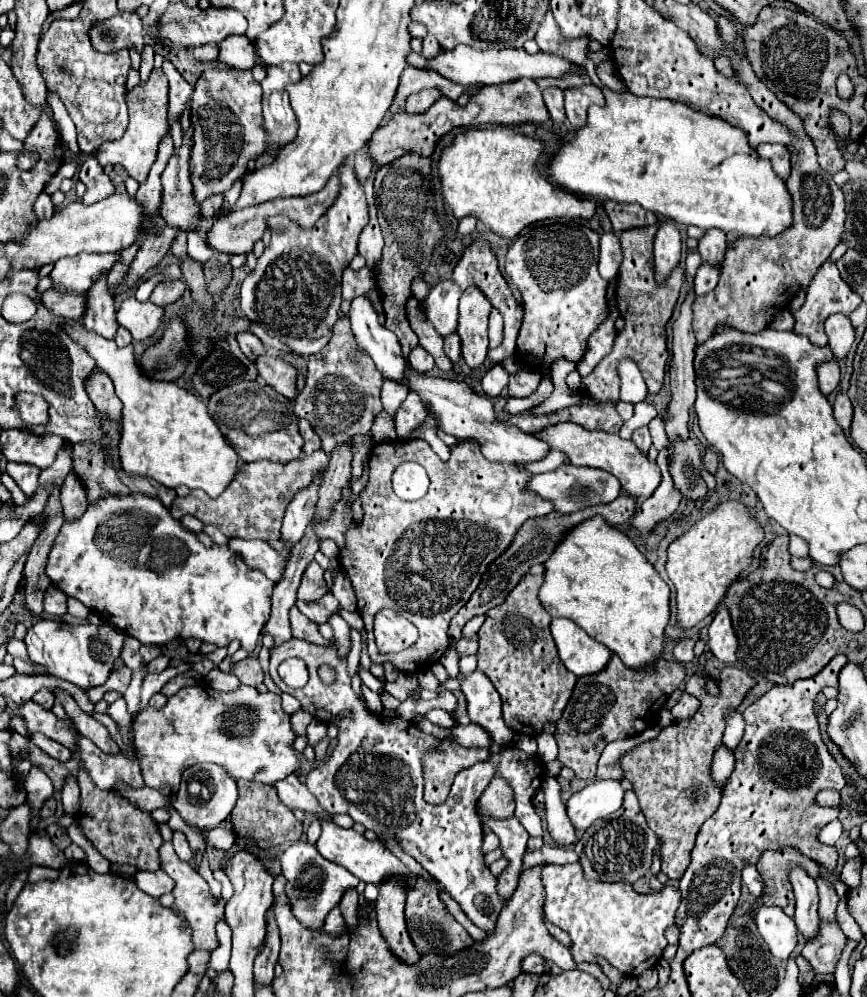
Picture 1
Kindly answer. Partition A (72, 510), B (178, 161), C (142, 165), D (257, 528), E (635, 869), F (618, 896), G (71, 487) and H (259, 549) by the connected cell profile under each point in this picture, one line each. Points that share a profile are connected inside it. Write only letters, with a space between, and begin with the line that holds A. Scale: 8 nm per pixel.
A G
B
C
D
E
F
H

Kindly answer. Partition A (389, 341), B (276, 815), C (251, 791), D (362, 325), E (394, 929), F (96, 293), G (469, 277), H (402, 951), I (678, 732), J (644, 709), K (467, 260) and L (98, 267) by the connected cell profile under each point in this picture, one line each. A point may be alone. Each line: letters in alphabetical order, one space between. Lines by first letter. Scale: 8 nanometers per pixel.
A D
B C
E H
F
G K
I
J
L

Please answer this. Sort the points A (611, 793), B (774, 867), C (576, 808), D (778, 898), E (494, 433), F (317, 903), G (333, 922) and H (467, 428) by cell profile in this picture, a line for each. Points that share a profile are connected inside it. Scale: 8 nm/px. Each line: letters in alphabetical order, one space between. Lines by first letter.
A C
B D
E H
F
G

